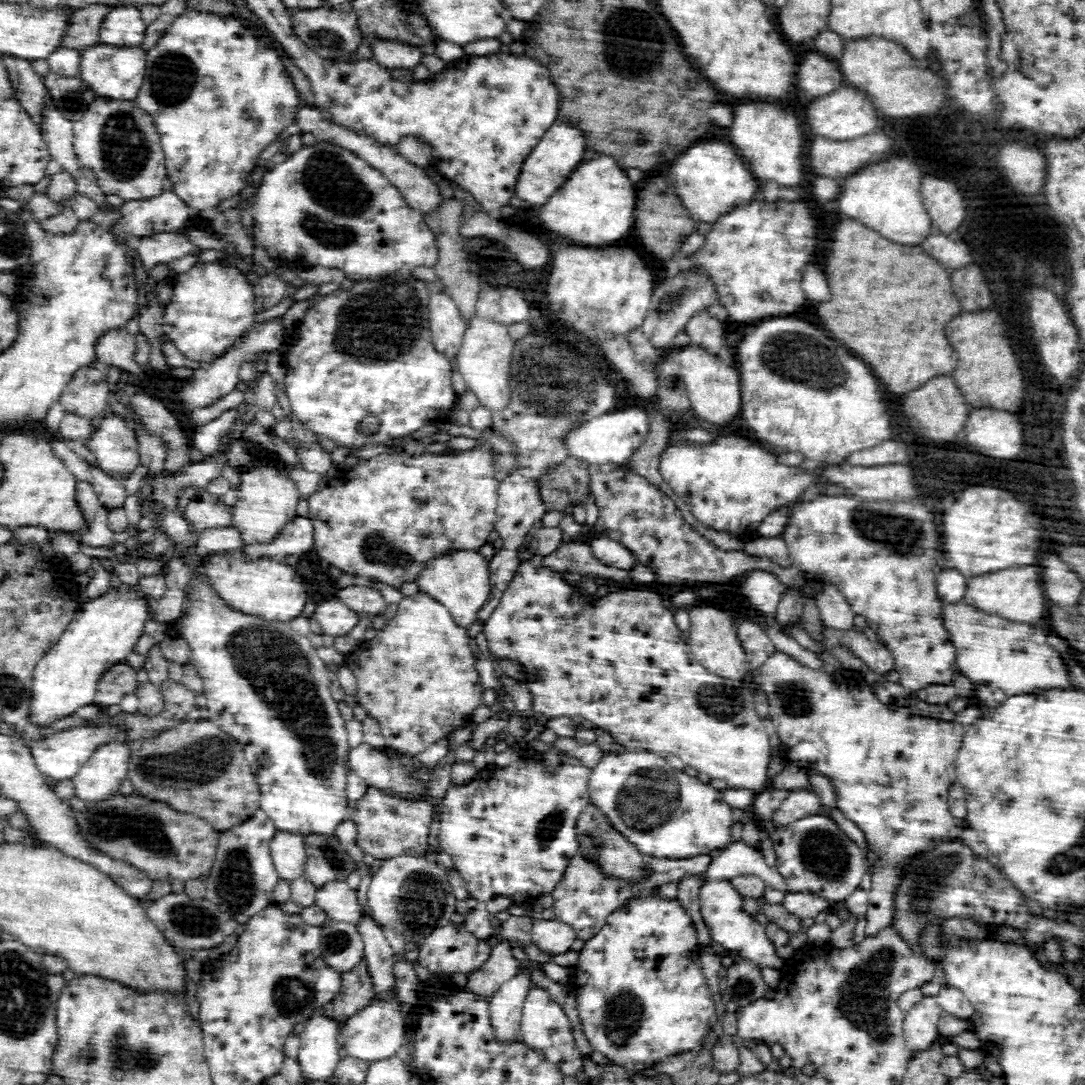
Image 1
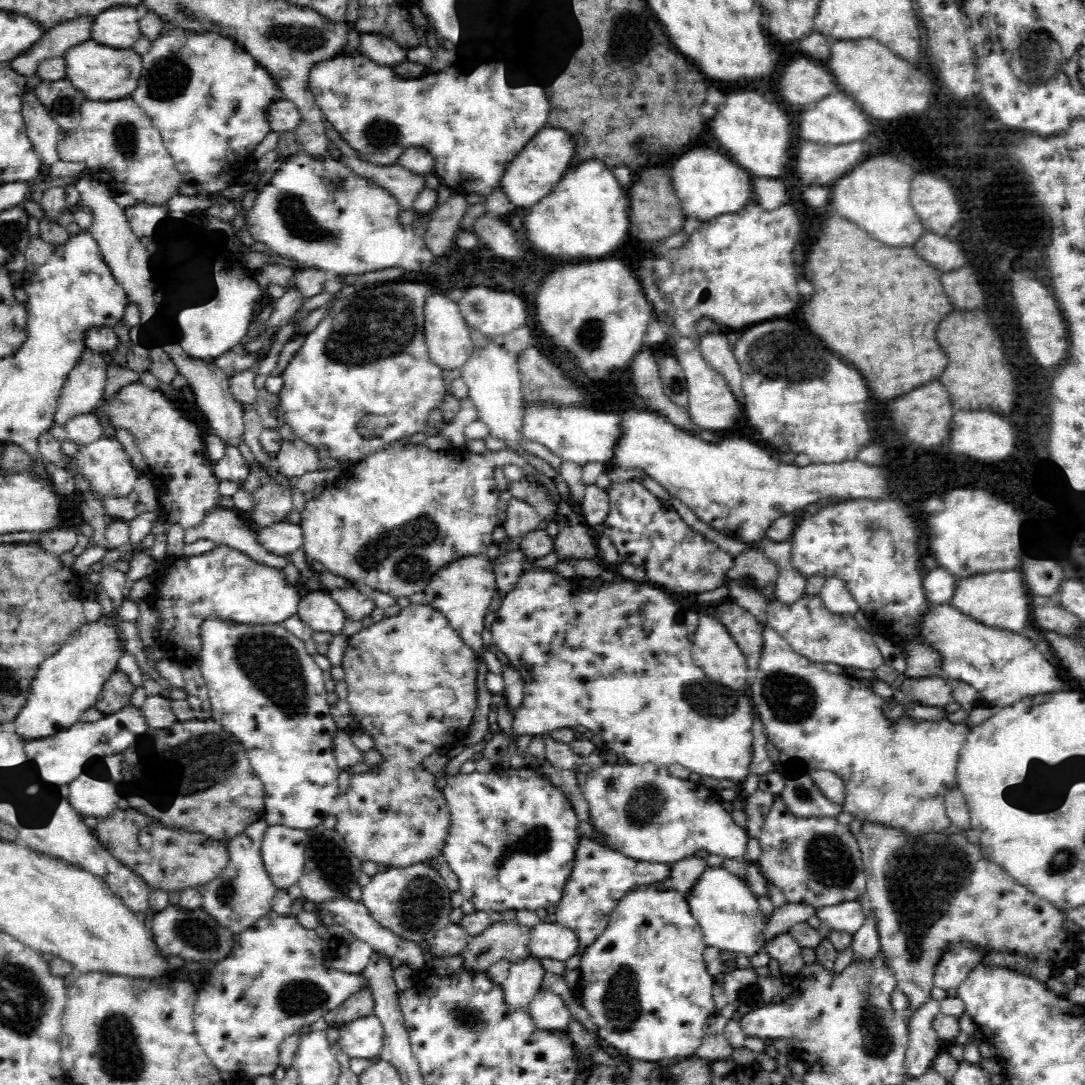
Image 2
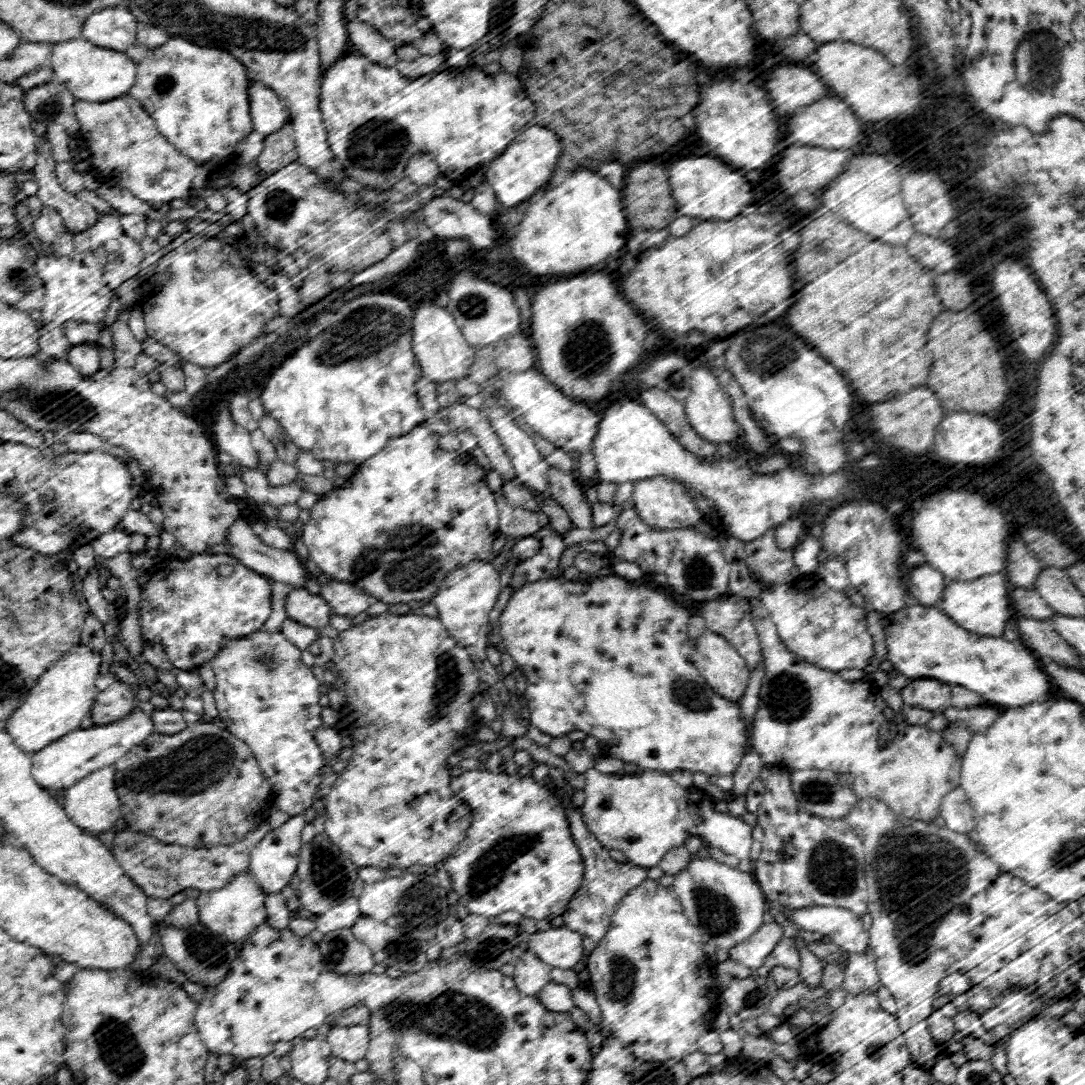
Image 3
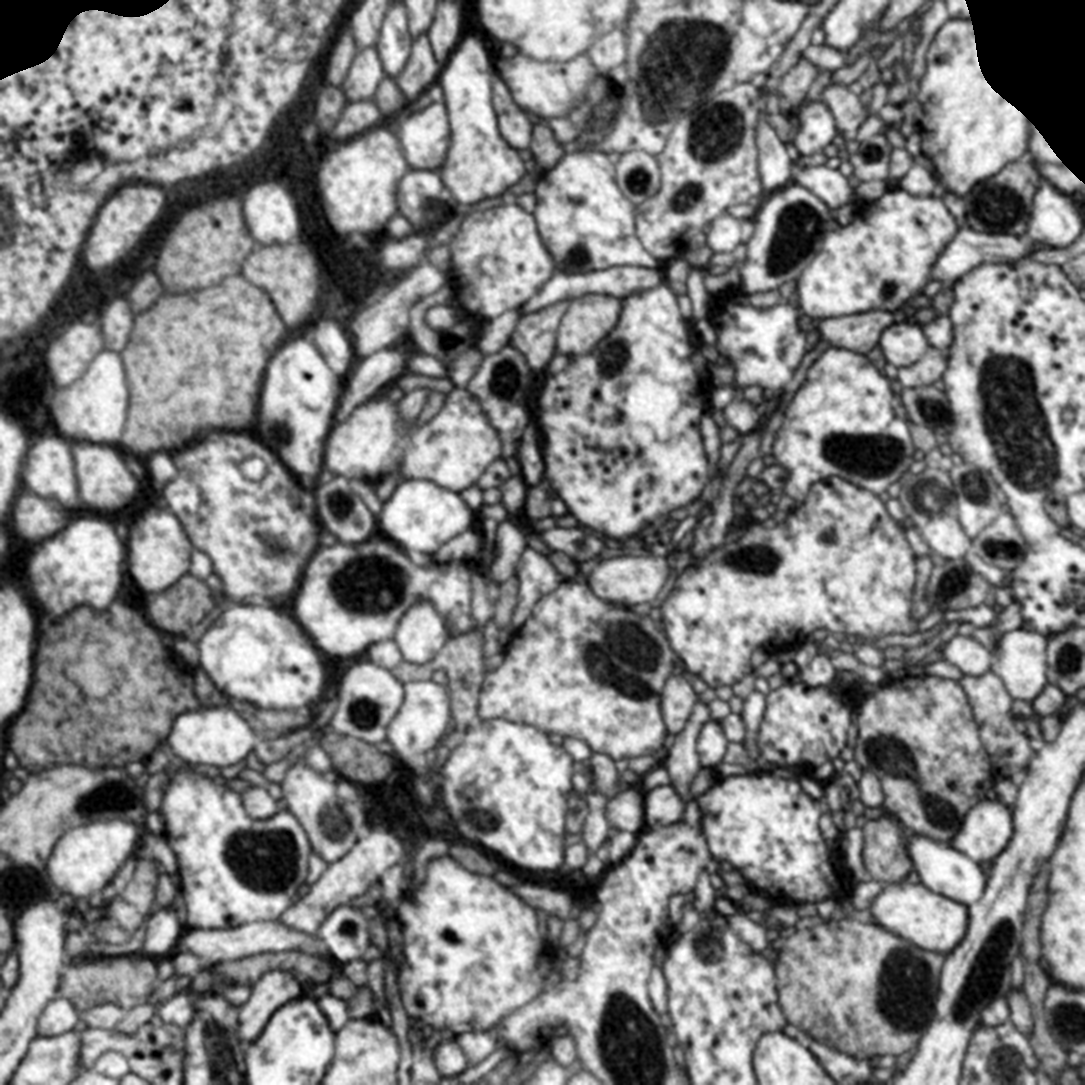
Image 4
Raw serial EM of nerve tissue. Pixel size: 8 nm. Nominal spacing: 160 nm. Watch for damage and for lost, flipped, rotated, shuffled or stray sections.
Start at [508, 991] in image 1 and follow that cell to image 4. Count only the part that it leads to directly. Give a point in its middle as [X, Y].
[929, 369]

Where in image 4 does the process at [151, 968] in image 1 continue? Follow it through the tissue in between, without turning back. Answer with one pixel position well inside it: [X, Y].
[1084, 917]

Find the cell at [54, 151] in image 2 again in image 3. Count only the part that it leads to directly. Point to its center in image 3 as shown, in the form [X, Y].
[79, 218]

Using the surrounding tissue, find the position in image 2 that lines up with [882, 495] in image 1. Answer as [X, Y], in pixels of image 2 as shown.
[882, 495]

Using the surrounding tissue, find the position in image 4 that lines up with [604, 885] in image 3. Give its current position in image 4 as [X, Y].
[824, 339]

